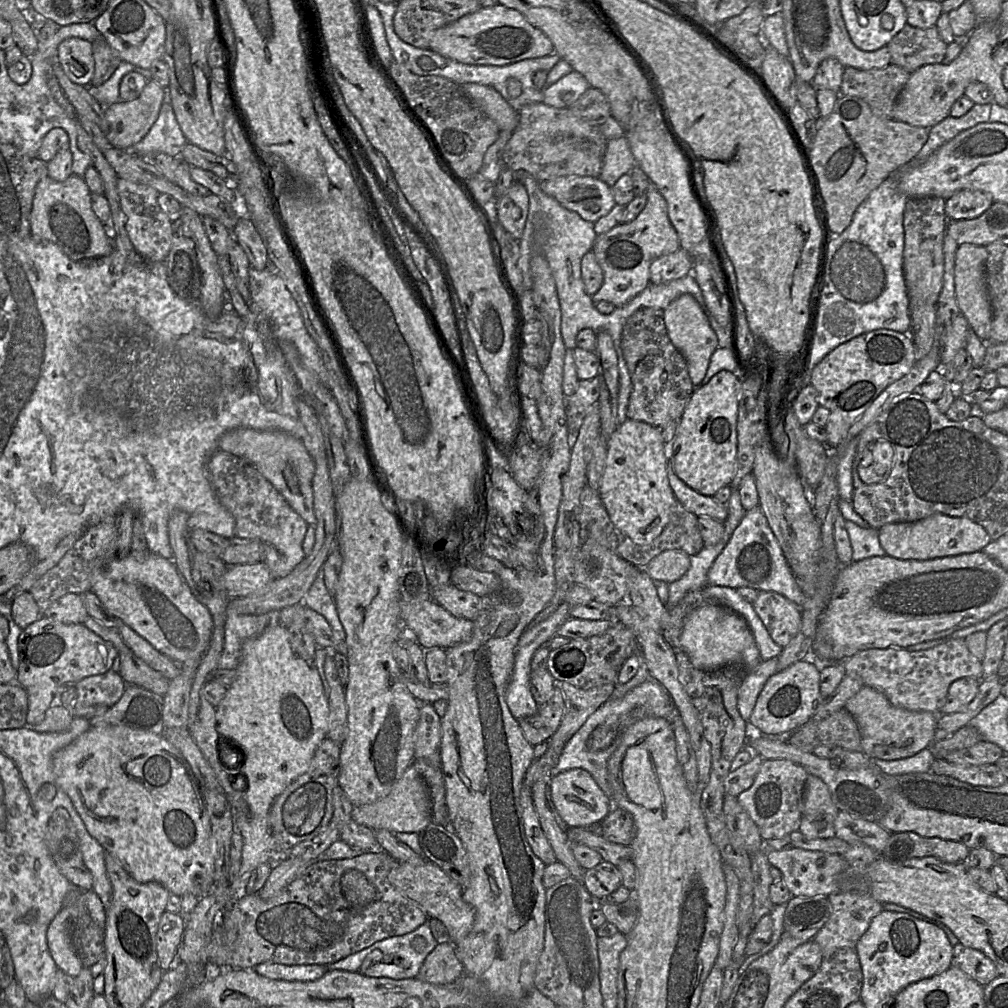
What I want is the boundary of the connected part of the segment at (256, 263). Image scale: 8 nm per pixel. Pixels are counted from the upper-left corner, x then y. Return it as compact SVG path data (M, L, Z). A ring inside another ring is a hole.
M240 219L232 234L235 242L246 254L250 268L264 270L268 267L266 246L251 219Z

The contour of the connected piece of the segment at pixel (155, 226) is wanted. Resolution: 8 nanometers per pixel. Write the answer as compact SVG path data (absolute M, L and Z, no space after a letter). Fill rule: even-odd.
M118 178L117 190L126 215L125 228L135 250L148 261L164 261L172 245L173 223L158 205L158 192L147 185Z

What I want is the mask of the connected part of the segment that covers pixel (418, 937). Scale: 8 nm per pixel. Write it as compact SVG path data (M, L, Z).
M425 922L409 933L388 937L372 944L372 947L376 949L383 948L380 950L383 953L382 960L372 964L361 974L368 977L385 977L396 980L415 978L424 959L436 945L437 942L432 936L429 924Z

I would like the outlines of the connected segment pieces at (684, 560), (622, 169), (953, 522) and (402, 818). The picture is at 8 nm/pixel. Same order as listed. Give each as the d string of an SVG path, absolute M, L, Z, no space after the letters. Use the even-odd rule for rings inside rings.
M665 550L644 568L654 581L672 583L679 580L690 567L690 556L682 550Z
M625 136L607 141L606 154L599 179L612 187L624 174L629 173L636 164Z
M934 514L916 522L898 522L878 529L881 547L887 555L897 559L927 560L974 553L983 550L991 541L986 530L968 518Z
M410 765L387 796L370 804L355 806L351 819L372 830L419 833L432 822L431 801L424 779L415 767Z

